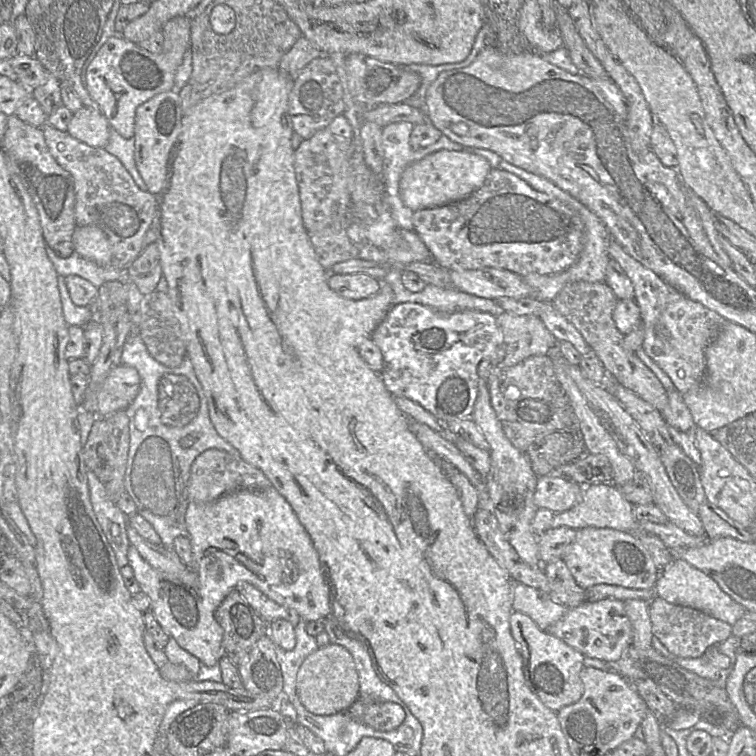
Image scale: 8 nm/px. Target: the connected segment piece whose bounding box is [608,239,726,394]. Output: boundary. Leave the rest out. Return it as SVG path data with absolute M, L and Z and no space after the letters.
M612 239L609 256L619 264L633 286L633 298L640 309L645 336L642 348L669 376L674 389L685 394L699 385L705 374L705 349L726 321L700 303L685 297L653 271L632 258Z

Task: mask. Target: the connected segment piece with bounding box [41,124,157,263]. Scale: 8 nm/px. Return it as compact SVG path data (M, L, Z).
M48 124L41 129L50 154L74 179L76 225L99 227L109 240L114 260L132 263L143 250L144 236L156 212L157 196L142 191L120 160L104 148L91 147Z

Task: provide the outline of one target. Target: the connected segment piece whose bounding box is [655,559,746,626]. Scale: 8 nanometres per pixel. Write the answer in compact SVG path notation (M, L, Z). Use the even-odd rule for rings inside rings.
M682 559L673 561L660 573L655 590L665 601L702 611L733 626L746 612L745 608L728 596L718 584L702 571Z

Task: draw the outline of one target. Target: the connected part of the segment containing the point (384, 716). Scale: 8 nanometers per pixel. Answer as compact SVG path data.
M357 699L347 710L364 724L378 731L394 730L405 719L404 709L393 702Z

